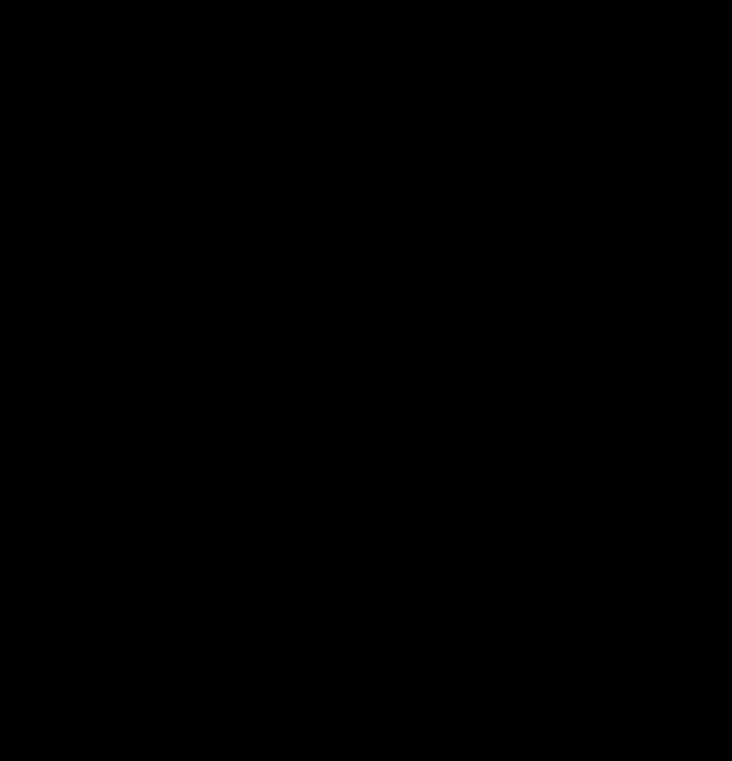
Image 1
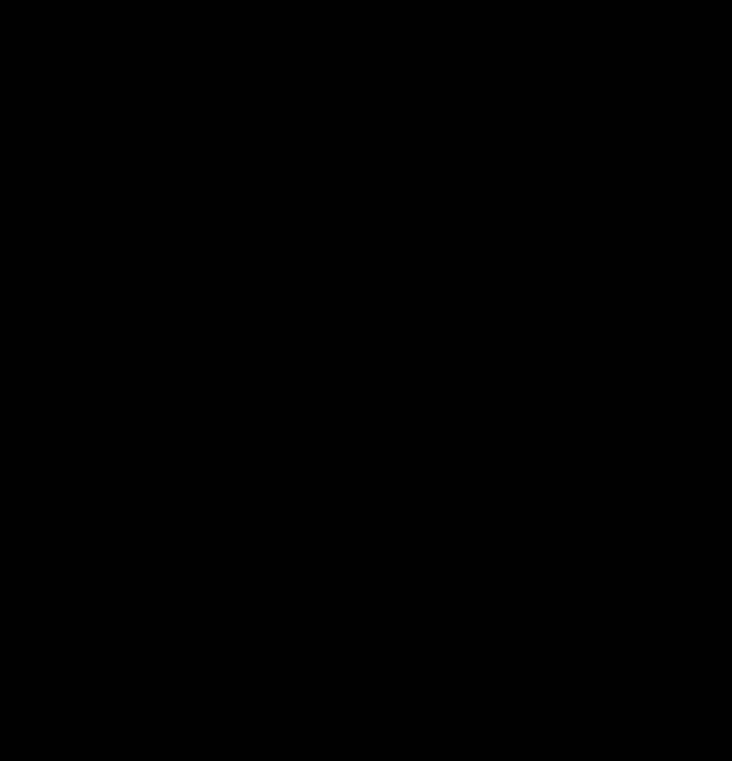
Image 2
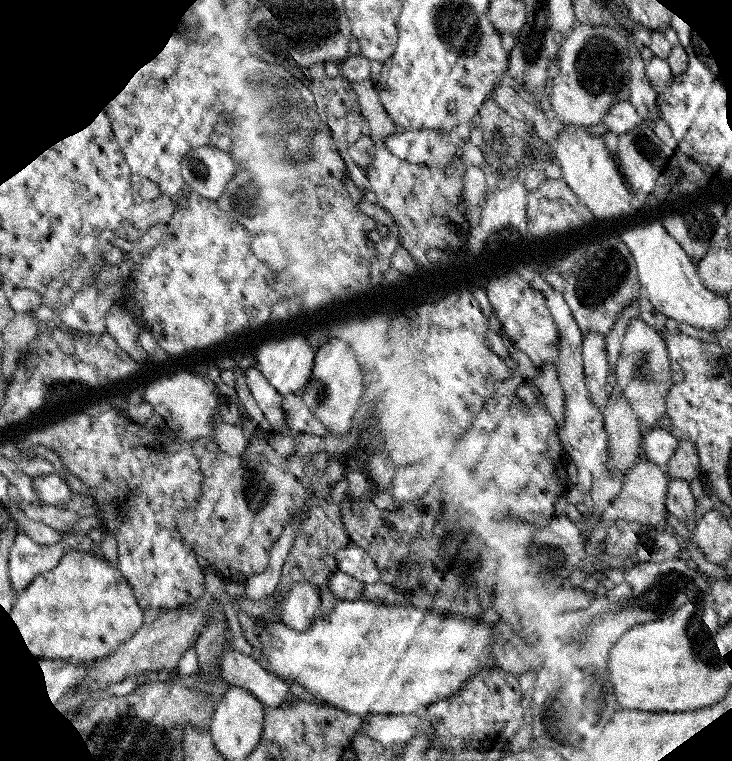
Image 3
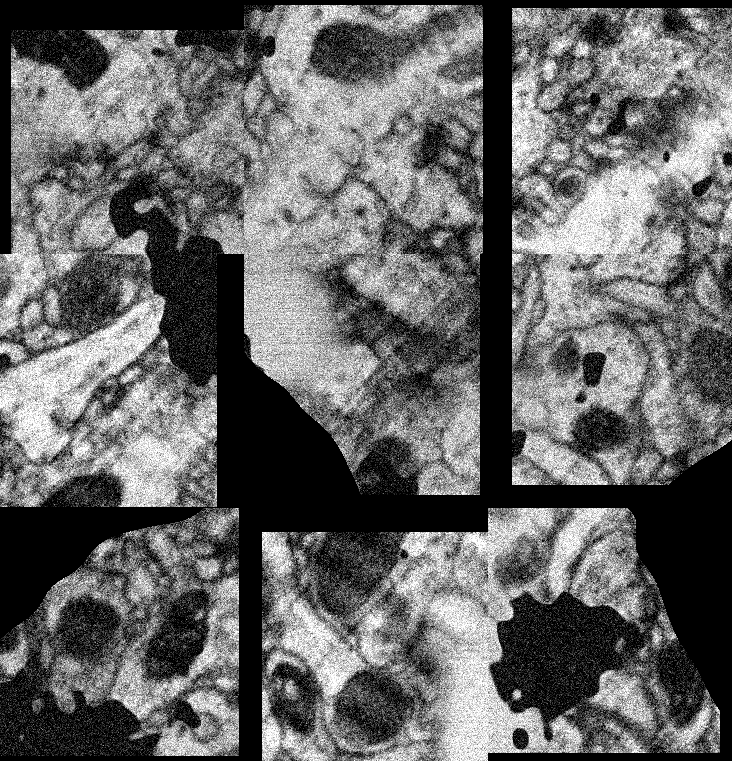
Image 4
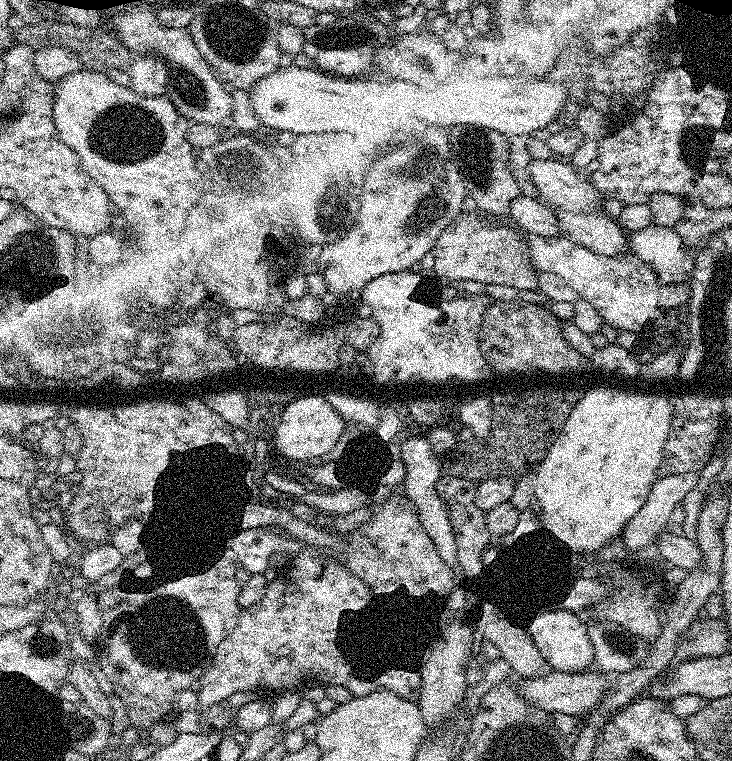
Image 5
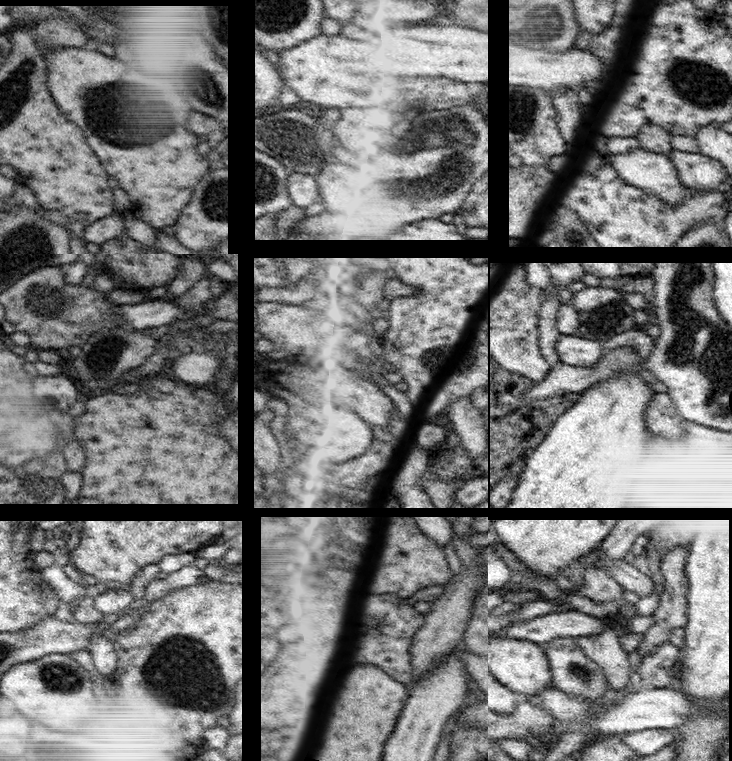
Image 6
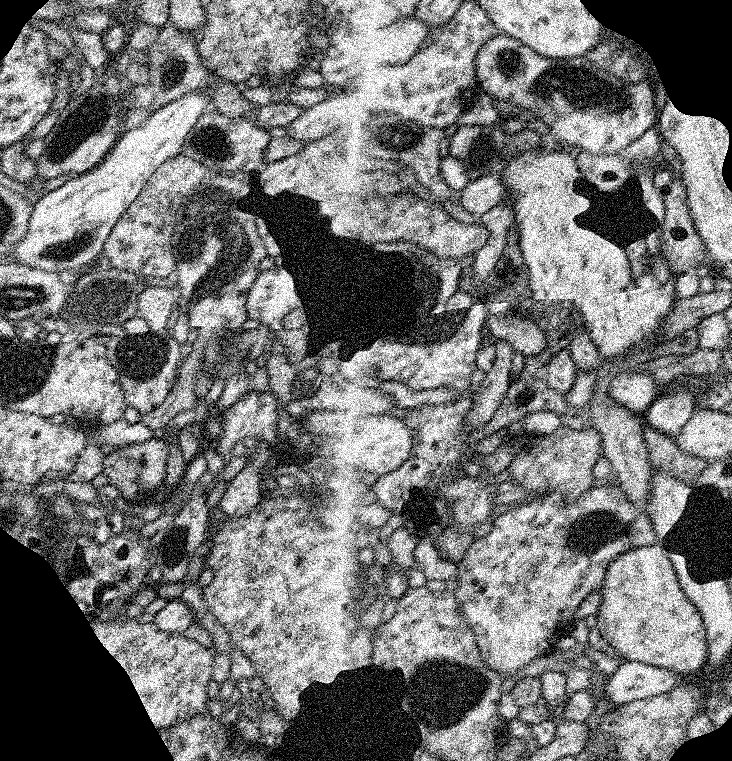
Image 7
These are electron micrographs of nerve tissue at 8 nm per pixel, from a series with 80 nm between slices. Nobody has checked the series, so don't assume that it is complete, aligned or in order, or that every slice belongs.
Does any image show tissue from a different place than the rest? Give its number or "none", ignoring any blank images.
4

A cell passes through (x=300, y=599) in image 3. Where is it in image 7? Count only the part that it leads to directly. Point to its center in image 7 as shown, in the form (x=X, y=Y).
(x=636, y=390)

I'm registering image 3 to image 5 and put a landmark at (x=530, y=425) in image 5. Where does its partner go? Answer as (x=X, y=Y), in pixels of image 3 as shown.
(x=426, y=556)

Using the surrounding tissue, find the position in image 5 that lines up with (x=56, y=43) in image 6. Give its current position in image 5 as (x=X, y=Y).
(x=53, y=62)

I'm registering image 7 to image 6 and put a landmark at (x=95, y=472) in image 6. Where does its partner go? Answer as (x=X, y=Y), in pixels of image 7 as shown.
(x=254, y=645)

